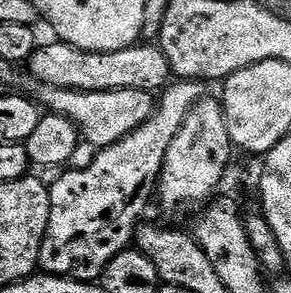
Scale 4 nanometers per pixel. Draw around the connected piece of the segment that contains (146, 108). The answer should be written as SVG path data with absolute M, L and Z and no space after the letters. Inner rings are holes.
M38 85L36 101L48 113L67 116L77 126L80 137L98 148L110 146L123 136L135 132L153 114L155 98L147 90L112 90L111 92L79 92L67 88Z

